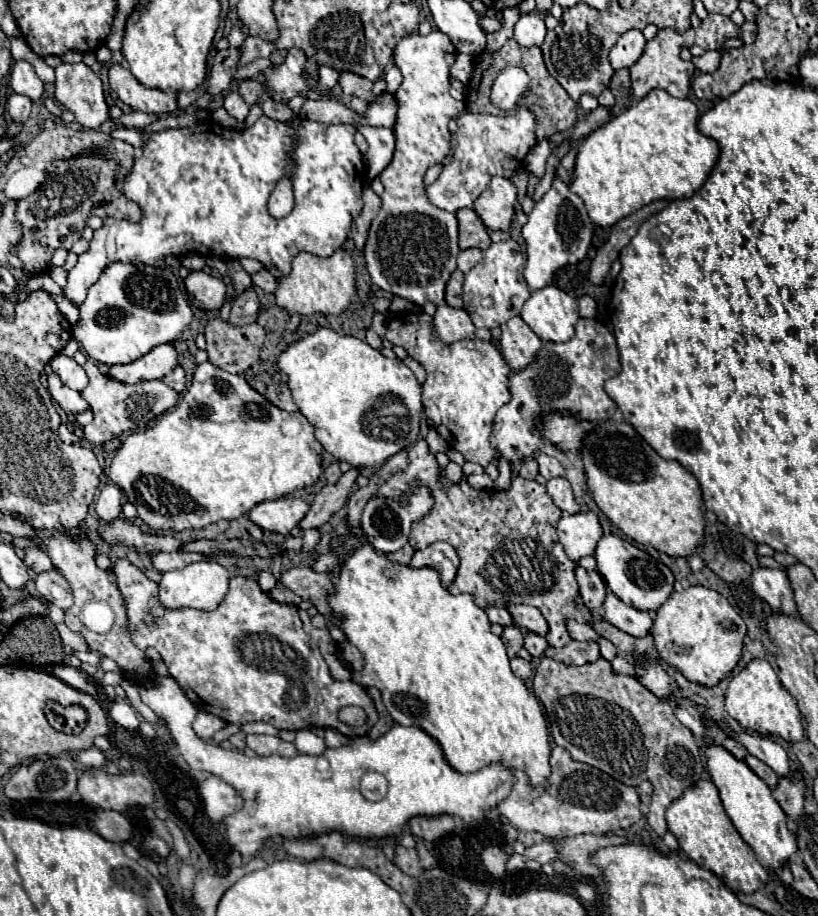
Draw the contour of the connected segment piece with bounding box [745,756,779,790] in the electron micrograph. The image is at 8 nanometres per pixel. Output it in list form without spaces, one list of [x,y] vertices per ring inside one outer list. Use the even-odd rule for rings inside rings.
[[[747,756],[745,758],[745,762],[747,762],[747,766],[773,790],[775,786],[777,786],[777,780],[779,780],[779,776],[765,764],[765,762],[761,762],[761,760],[757,760],[755,756]]]

